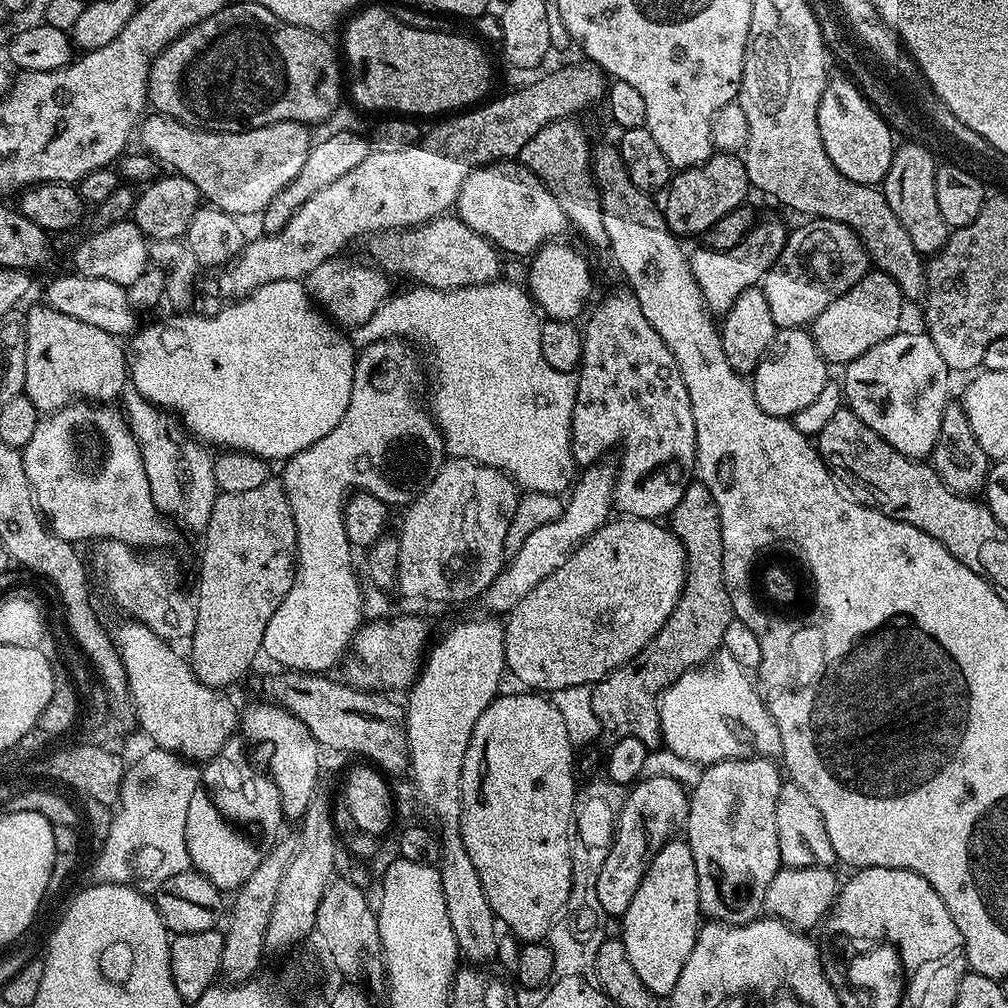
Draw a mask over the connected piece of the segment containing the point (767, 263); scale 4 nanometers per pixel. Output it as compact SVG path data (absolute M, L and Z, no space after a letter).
M764 220L761 222L761 224L759 221L759 223L753 226L750 229L750 231L746 235L744 235L744 237L742 238L742 242L738 242L738 246L734 246L730 250L722 250L721 252L719 252L718 250L710 250L709 248L705 248L703 246L697 247L698 248L697 252L695 253L693 251L691 253L690 263L692 266L692 273L694 274L694 278L698 282L698 286L700 287L700 289L702 289L702 291L704 291L704 302L708 306L708 311L713 314L723 314L725 312L728 312L730 310L730 306L734 306L734 302L738 298L738 294L742 294L748 288L757 287L757 285L759 285L761 281L763 281L765 274L768 273L769 270L773 268L773 266L778 262L778 258L782 254L782 250L786 246L786 242L788 241L788 234L789 234L789 229L787 227L784 228L784 224L782 221Z

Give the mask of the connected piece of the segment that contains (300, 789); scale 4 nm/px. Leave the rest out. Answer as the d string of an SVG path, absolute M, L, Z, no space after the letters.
M274 704L274 720L270 720L268 724L268 738L272 738L272 745L266 771L271 776L274 786L278 788L280 811L287 819L289 816L293 822L299 821L318 790L316 782L320 778L322 749L310 734L310 730L306 730L306 726L298 722L298 718L294 718L277 704Z

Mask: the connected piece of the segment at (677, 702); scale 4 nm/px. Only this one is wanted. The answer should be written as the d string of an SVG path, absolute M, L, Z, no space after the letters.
M723 650L716 653L707 664L692 668L688 672L684 672L674 681L668 688L665 688L658 700L660 710L660 734L662 737L663 747L669 748L676 756L681 756L684 760L689 760L692 764L700 764L699 766L707 766L717 764L723 760L751 760L754 756L762 756L765 758L776 758L782 753L782 738L778 734L778 726L774 722L774 718L766 710L764 699L760 697L757 685L748 681L749 673L738 666L738 662L734 662L734 658L730 658L730 654Z

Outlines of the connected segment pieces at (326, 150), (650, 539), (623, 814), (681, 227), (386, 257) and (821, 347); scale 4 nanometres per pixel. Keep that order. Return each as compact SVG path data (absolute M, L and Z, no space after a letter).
M336 132L333 136L326 137L325 140L317 139L308 151L308 157L298 174L298 178L294 178L294 182L290 182L290 186L283 188L264 207L264 211L259 217L260 224L264 227L261 229L265 233L282 230L286 226L286 222L290 222L296 209L302 206L302 202L306 202L306 198L318 194L318 190L323 190L325 186L332 185L337 178L343 178L349 170L354 170L354 166L359 166L368 156L369 151L370 145L368 145L367 138L359 136L356 132Z
M612 518L607 524L603 524L590 538L586 538L576 547L576 551L566 558L566 562L554 574L542 578L518 606L514 606L512 612L507 613L504 624L504 662L510 676L517 680L517 685L528 690L535 690L540 694L551 694L558 690L566 690L566 686L595 685L597 680L609 676L616 668L621 668L626 662L630 662L652 641L653 636L662 630L662 626L670 618L674 606L678 606L678 598L684 589L684 576L688 573L688 563L684 553L684 544L676 537L671 527L654 520L638 520L635 518Z
M648 774L631 785L629 792L632 793L625 795L620 805L610 858L606 858L602 874L598 874L598 902L602 902L605 917L623 917L630 906L630 898L634 898L634 890L638 890L656 852L666 841L673 839L679 833L676 831L679 828L681 831L688 822L690 796L674 777Z
M717 151L696 168L677 171L667 189L668 201L662 204L664 220L677 237L699 237L718 218L730 214L745 203L744 195L750 192L748 175L739 155Z
M455 214L437 216L427 224L417 224L415 228L382 232L373 235L368 242L367 259L379 271L392 278L405 276L412 280L408 282L425 288L478 286L499 280L502 276L500 249L482 234L470 230L470 226L466 226L466 222L462 222Z
M870 270L853 288L846 290L846 294L842 294L834 302L830 302L830 306L826 306L826 310L822 310L822 314L818 314L818 318L810 325L810 331L818 350L829 365L843 366L849 364L854 358L866 354L866 350L870 350L870 346L878 346L878 342L901 331L900 319L904 316L904 304L906 305L906 298L900 293L900 287L894 282L894 278L890 278L885 272L879 270Z

